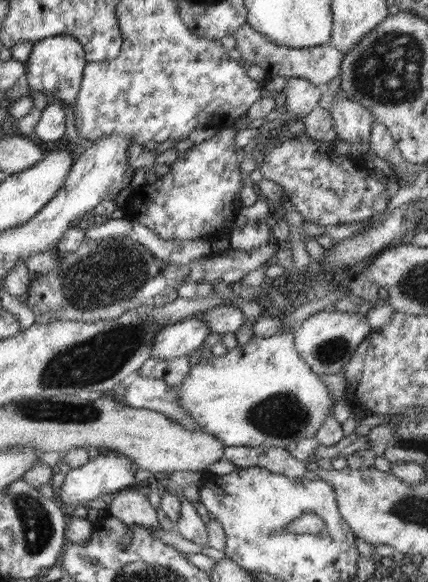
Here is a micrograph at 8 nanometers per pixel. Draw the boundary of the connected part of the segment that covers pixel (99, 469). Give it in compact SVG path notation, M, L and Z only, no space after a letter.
M106 451L104 455L98 455L78 468L71 468L64 478L64 484L58 488L56 500L67 512L70 512L78 504L85 504L88 500L98 498L98 496L103 496L109 492L117 493L126 489L136 480L136 472L138 472L138 467L132 463L132 459L114 451Z

